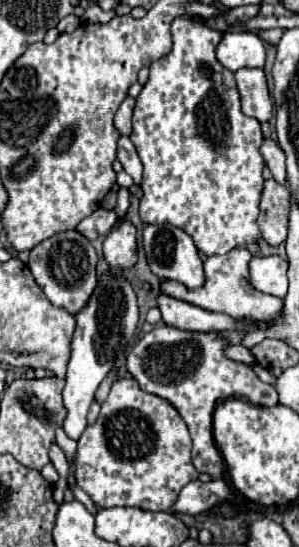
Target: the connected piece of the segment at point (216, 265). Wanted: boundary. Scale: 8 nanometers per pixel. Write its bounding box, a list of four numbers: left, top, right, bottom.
[162,248,282,328]

